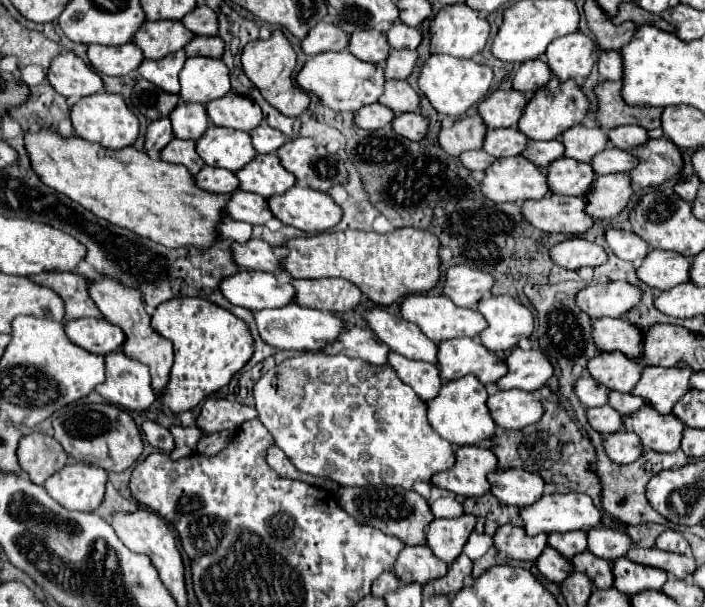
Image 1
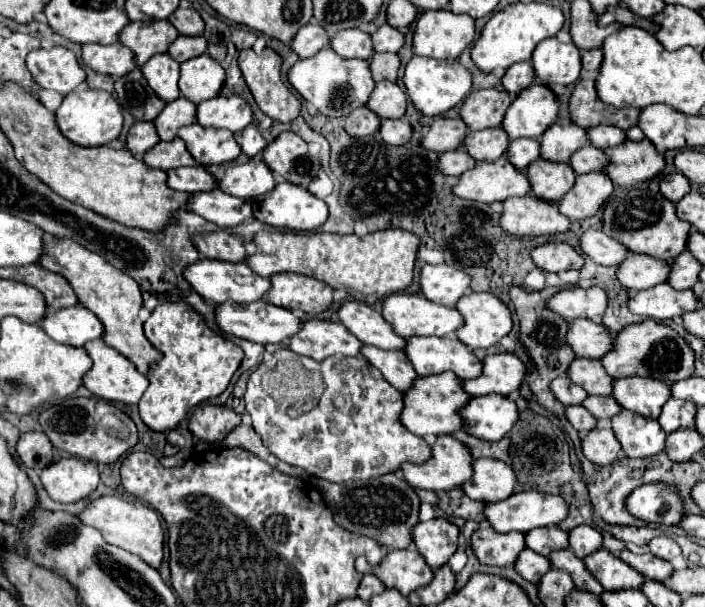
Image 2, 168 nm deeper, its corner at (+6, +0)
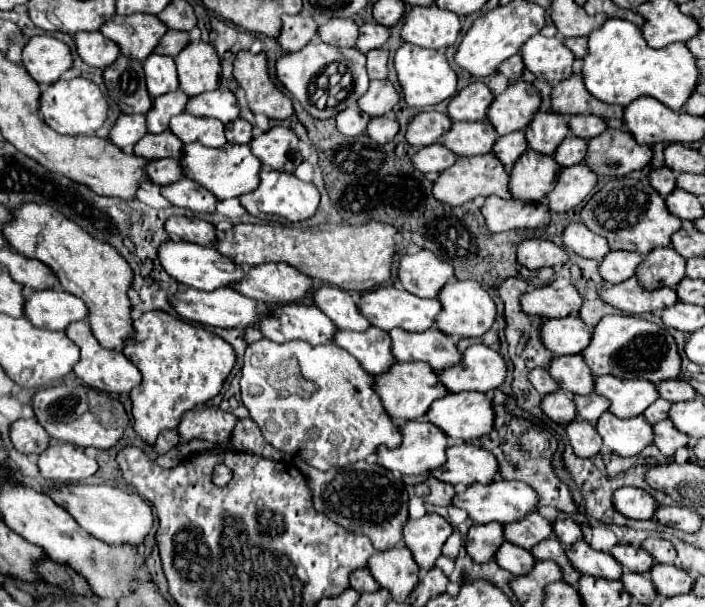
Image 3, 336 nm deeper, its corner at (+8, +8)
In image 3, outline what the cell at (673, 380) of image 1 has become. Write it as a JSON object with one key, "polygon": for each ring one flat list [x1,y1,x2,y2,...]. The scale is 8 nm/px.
{"polygon":[[598,376,594,388,598,394,610,400,608,410,620,418,638,416,660,398,656,384,646,382,646,380,624,380,618,376]]}

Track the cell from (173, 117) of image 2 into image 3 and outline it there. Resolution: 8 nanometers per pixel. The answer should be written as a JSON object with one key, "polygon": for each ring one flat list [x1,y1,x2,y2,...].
{"polygon":[[182,90,176,92,168,92,162,94,154,100,150,112,146,114,146,124,148,124,148,132,150,134,160,134,168,128,168,122,172,116,180,114,186,110,188,104,188,94]]}

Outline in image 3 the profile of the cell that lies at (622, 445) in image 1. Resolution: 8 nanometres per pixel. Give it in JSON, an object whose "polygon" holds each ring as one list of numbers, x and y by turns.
{"polygon":[[574,420,566,426,570,444,574,446,574,454,580,458,592,458,602,448,602,436,598,434,596,426,586,420]]}

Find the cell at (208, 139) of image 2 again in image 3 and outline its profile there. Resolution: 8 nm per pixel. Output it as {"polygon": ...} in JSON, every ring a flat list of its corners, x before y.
{"polygon":[[182,112,170,120,170,130,184,142,200,142,204,146,220,148,228,140,224,136,224,124,216,118,198,118,188,112]]}

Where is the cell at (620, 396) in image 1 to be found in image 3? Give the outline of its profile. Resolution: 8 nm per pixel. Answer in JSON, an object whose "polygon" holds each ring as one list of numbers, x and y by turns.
{"polygon":[[576,394,574,396,574,404,576,404,576,412,580,418,588,420,590,424,596,424,598,418,602,416,602,412,606,412,610,408,610,402,600,396,600,394,586,394,586,396,580,396]]}

